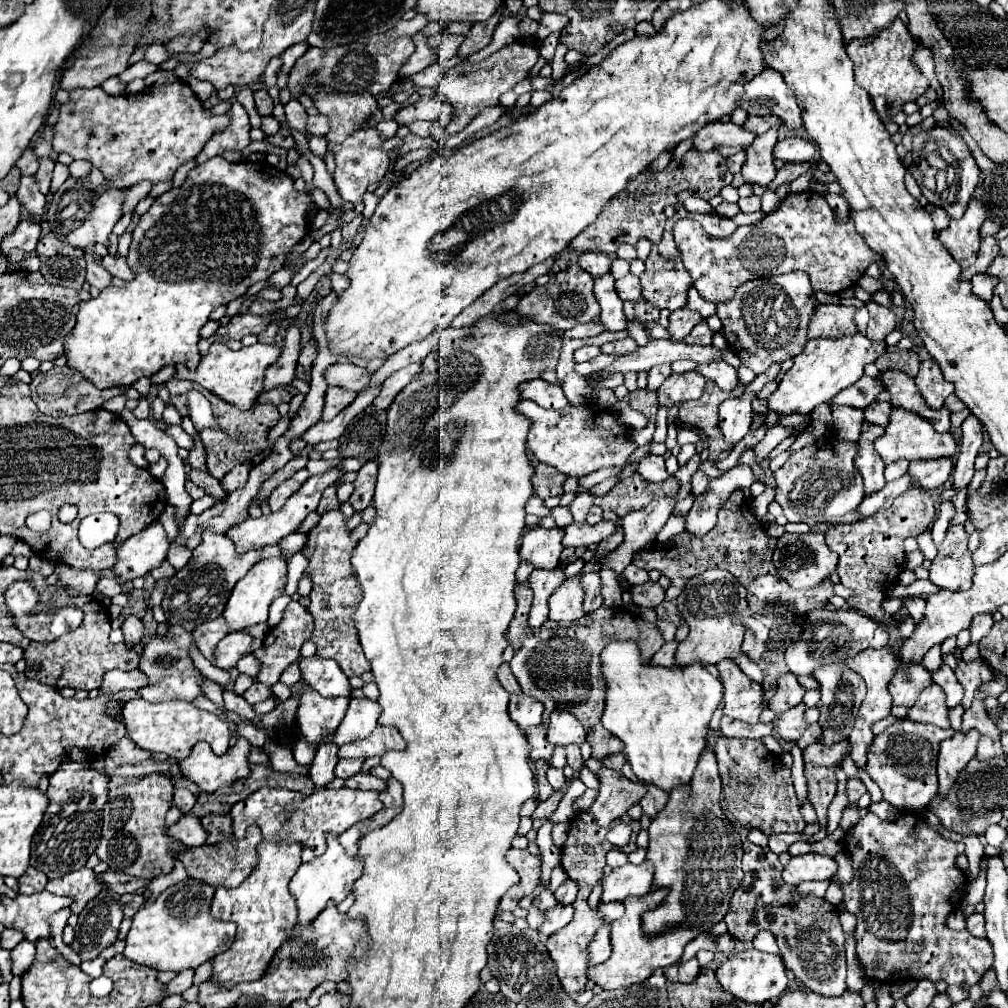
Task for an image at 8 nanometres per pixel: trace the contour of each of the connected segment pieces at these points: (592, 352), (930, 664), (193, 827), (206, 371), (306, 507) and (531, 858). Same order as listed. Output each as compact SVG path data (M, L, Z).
M583 346L579 350L575 350L575 362L585 362L585 360L591 360L599 354L599 346Z
M937 644L937 646L933 646L933 648L923 656L923 666L925 666L929 672L933 672L933 670L937 670L941 664L943 664L943 660L941 660L941 646Z
M181 816L175 824L167 826L165 834L179 840L185 846L201 846L201 824L195 816Z
M213 342L207 356L201 358L201 362L195 370L189 370L187 366L179 364L175 376L197 382L199 386L217 394L225 402L229 402L229 404L233 404L241 410L249 410L255 404L259 392L263 390L265 370L279 358L279 352L281 352L281 348L277 344L261 344L259 342L259 344L253 344L253 346L243 346L241 350L235 352L227 346L223 346L221 342Z
M333 466L331 470L327 470L327 472L323 472L323 474L311 476L293 496L287 498L287 502L285 502L285 506L283 506L281 510L271 512L271 514L267 514L267 516L263 514L263 516L259 516L259 518L249 518L249 520L241 522L239 526L231 528L227 534L229 534L229 538L235 542L237 552L245 552L245 550L251 550L251 548L261 548L261 546L267 546L267 544L275 544L275 542L279 542L283 536L295 532L295 530L301 526L301 522L305 520L305 516L317 508L319 498L321 498L321 492L323 492L327 486L335 484L341 476L343 476L343 470L341 470L339 466Z
M511 848L507 854L507 862L519 872L521 882L513 888L525 888L525 894L529 890L533 890L539 882L539 874L541 874L541 856L531 854L529 850L519 850L519 848Z

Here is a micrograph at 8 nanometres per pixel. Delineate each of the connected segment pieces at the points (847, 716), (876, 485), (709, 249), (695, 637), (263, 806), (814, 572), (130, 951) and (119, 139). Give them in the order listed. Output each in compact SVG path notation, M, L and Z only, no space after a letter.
M833 662L829 668L821 670L821 676L817 676L817 670L813 672L813 676L819 680L821 684L821 702L817 704L817 708L821 710L821 718L819 724L823 726L823 744L833 744L833 742L841 742L849 738L849 732L853 728L853 720L857 716L857 710L861 706L861 702L865 700L865 682L861 682L859 674L853 674L853 670L849 670L847 662Z
M871 424L869 430L859 436L859 452L857 452L857 458L855 458L855 466L863 476L867 494L873 494L873 492L877 492L885 486L885 478L883 478L885 464L881 462L881 456L873 448L873 442L881 434L885 434L885 428Z
M815 190L799 194L791 192L781 200L775 212L765 214L757 224L739 226L729 238L723 240L709 238L701 224L689 218L677 220L673 236L683 264L693 278L693 286L711 302L729 300L733 290L747 280L787 274L793 270L807 272L815 290L839 294L855 286L865 274L867 266L881 258L877 252L865 246L865 240L857 234L857 230L853 230L851 220L845 226L835 224L825 196Z
M707 570L695 578L691 578L681 594L677 596L677 608L683 620L689 624L689 636L679 644L675 652L675 660L679 666L687 666L693 662L703 664L717 664L725 658L733 660L753 682L763 682L763 672L759 666L741 650L745 626L733 624L735 610L747 608L747 590L745 586L733 578L733 574L725 570Z
M261 788L257 792L253 792L245 800L233 804L233 808L229 810L233 816L233 834L237 834L237 838L243 838L247 826L257 824L261 828L265 840L273 840L275 832L279 832L279 834L289 836L289 840L297 840L303 846L313 848L315 854L319 856L323 852L323 834L327 834L327 832L341 834L347 828L351 828L353 824L357 824L365 818L371 818L373 814L377 814L383 808L383 802L379 800L377 792L351 790L351 788L341 788L341 790L319 788L301 800L293 800L295 804L291 804L291 800L293 798L291 798L289 790Z
M785 532L781 538L777 538L777 546L773 552L773 566L777 568L777 574L783 580L787 580L793 588L813 588L835 570L837 554L829 550L821 532L805 532L805 534Z
M195 878L163 890L151 906L139 908L139 912L133 916L131 930L125 938L127 946L123 950L123 956L155 970L181 972L185 968L197 968L203 962L225 952L233 944L237 926L235 922L221 922L209 914L213 894L213 886L197 882Z
M183 80L169 82L169 84L161 86L161 90L157 90L157 92L139 92L139 94L109 96L101 86L95 86L95 88L77 88L77 90L73 90L69 96L71 96L71 98L69 98L69 102L67 102L67 104L63 104L63 106L59 108L59 118L57 118L57 124L55 124L53 150L55 150L57 154L65 152L65 154L69 154L71 158L81 158L81 160L91 162L93 166L97 166L97 168L105 174L105 178L109 180L109 186L115 186L115 188L127 188L127 186L131 188L131 186L139 184L141 180L151 180L153 184L157 184L157 182L161 182L161 180L171 180L171 178L173 178L173 174L175 174L175 170L177 170L177 166L181 166L181 164L185 164L187 160L195 158L195 156L203 150L205 142L207 142L215 132L223 130L223 128L229 124L229 120L227 120L225 116L207 116L207 114L203 112L203 106L201 106L199 98L197 98L197 96L195 96L195 92L189 88L189 84L187 84L187 82L183 82Z

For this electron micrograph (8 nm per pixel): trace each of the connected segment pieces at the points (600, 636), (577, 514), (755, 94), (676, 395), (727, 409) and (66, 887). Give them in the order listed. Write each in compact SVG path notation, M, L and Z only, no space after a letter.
M529 582L517 584L517 610L507 630L507 642L515 648L515 656L511 660L513 676L517 678L525 694L531 694L545 704L543 718L547 718L555 708L559 708L577 716L577 720L583 722L583 726L585 722L597 722L605 708L605 682L599 670L599 654L605 646L619 640L618 637L621 641L635 641L643 650L643 660L649 662L665 642L655 624L649 624L643 618L637 617L637 614L631 614L623 608L601 607L577 622L565 624L547 620L541 630L529 630L529 598Z
M581 494L581 496L577 496L577 498L569 504L569 510L571 510L575 522L583 522L591 506L593 506L593 498L591 498L589 494Z
M765 68L759 76L745 84L741 108L753 114L767 114L769 108L769 112L781 118L789 130L799 130L803 126L793 92L773 68Z
M685 372L685 374L671 374L663 386L657 390L659 404L673 406L675 402L685 402L685 400L695 400L701 398L703 388L705 388L705 378L697 372Z
M781 364L771 366L767 372L757 374L751 384L747 384L747 390L745 390L743 396L723 402L723 406L719 408L719 426L721 426L723 436L725 436L727 442L737 444L749 432L751 422L753 422L753 406L751 406L751 402L757 398L759 390L765 384L769 384L769 382L773 382L777 378L779 372L781 372Z
M89 866L69 872L63 878L49 880L49 884L47 884L49 892L73 898L73 904L69 906L69 910L73 914L79 914L87 906L87 902L101 892L101 888L103 888L103 884L99 882L99 876Z

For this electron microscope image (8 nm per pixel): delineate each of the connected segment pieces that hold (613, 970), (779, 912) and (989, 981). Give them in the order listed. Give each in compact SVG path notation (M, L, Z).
M655 890L655 892L641 896L641 898L625 898L625 902L623 902L625 916L611 924L611 932L613 932L611 958L607 962L603 962L601 966L593 966L587 970L587 976L591 980L595 980L595 984L599 984L605 990L629 988L631 984L641 984L657 968L665 968L665 966L679 962L679 958L683 956L685 944L691 942L697 934L709 930L709 928L689 930L689 926L679 926L677 930L665 930L665 934L657 934L657 938L645 938L643 926L641 926L641 914L645 914L645 910L653 910L653 906L661 906L661 902L665 900L665 894L669 894L669 890Z
M745 842L743 844L743 872L745 872L745 878L743 878L741 886L733 892L733 898L729 902L729 910L723 918L727 924L729 936L737 942L751 944L753 938L761 930L773 932L783 962L787 964L789 970L793 970L793 974L809 990L825 994L825 996L841 996L847 988L845 986L845 936L841 930L837 908L833 910L833 904L829 904L825 898L807 898L803 894L797 894L795 886L789 886L781 878L783 866L779 862L779 856L775 852L771 852L769 848L761 848L761 846L755 846L751 842Z
M993 968L985 972L985 976L981 978L979 986L983 988L983 996L985 996L985 994L989 994L991 990L995 990L995 988L997 988L997 980L995 980L995 970L993 970Z

